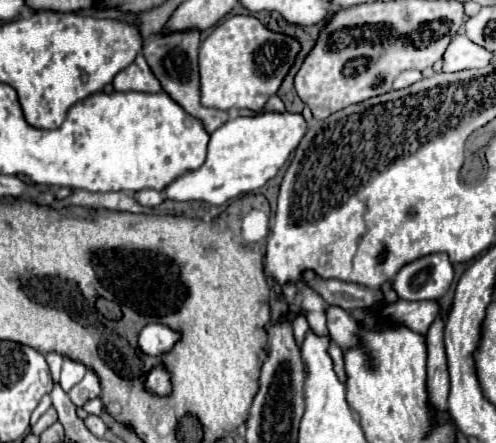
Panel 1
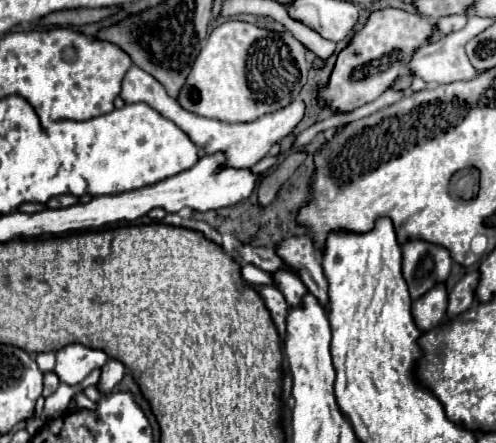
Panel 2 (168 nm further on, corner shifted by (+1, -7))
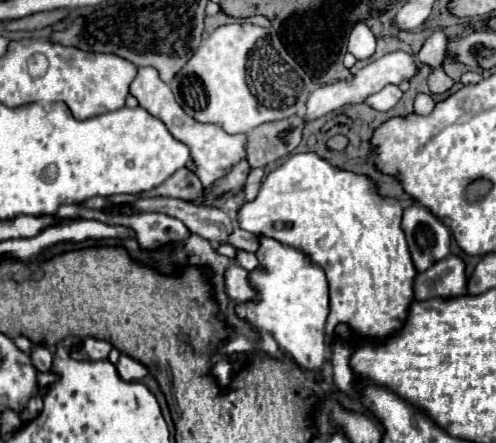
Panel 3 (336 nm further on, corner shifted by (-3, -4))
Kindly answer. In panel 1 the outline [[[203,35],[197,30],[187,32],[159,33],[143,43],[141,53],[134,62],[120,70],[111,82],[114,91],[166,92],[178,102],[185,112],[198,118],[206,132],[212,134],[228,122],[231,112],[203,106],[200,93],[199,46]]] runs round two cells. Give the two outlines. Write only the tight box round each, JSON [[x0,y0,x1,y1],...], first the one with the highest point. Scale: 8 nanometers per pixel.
[[141,30,231,134],[111,53,162,92]]

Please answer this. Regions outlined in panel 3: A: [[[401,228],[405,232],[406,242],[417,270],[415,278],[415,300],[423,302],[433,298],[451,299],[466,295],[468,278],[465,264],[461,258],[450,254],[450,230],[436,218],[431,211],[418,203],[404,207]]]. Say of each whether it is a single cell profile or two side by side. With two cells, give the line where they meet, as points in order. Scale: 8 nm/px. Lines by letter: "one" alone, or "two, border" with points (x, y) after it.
A: two, border (450, 254), (443, 259), (437, 260), (427, 269), (417, 273)

